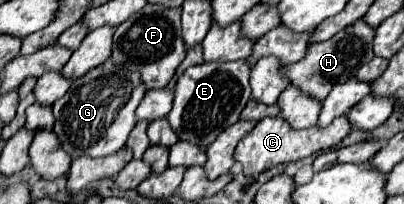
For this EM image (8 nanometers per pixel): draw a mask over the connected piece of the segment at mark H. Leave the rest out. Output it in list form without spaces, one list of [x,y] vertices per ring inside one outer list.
[[[357,20],[349,28],[343,28],[341,32],[337,32],[333,38],[311,44],[307,48],[305,58],[301,58],[297,64],[283,66],[281,74],[289,80],[291,86],[295,86],[295,88],[303,90],[307,96],[323,102],[327,98],[329,90],[333,88],[333,84],[341,84],[343,80],[353,78],[357,74],[357,68],[361,68],[363,64],[367,64],[373,58],[373,48],[371,48],[373,36],[375,36],[375,30],[371,26],[367,26],[363,20]]]

